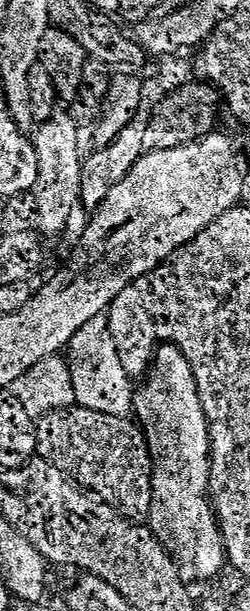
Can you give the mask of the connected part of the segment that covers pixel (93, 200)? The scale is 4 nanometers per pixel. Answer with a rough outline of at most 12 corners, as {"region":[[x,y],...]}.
{"region":[[166,60],[144,78],[135,119],[115,143],[84,158],[80,208],[96,211],[147,150],[159,103],[190,84],[189,65]]}

